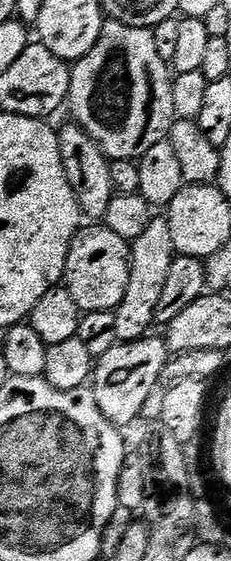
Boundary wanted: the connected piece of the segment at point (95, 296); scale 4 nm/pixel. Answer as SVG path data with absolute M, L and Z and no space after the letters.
M95 224L92 230L80 229L71 242L65 264L65 288L73 296L80 311L110 311L119 307L129 288L131 246L106 225Z

